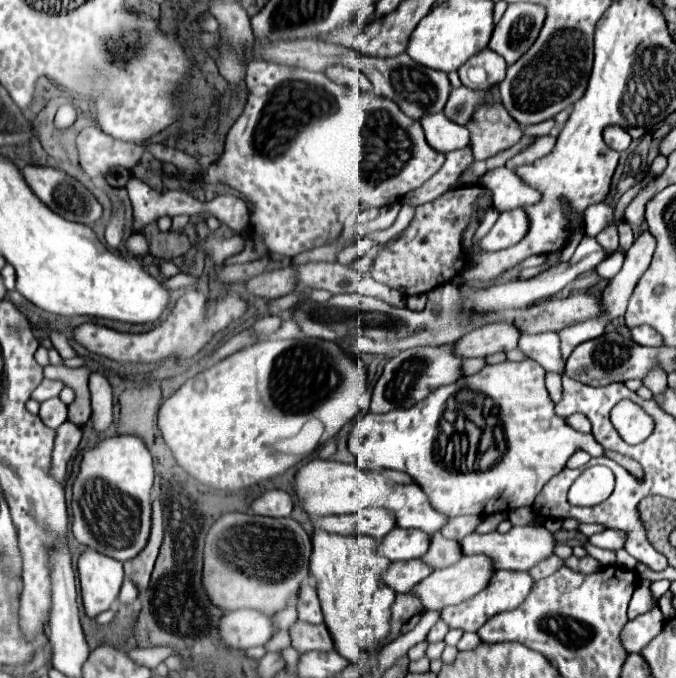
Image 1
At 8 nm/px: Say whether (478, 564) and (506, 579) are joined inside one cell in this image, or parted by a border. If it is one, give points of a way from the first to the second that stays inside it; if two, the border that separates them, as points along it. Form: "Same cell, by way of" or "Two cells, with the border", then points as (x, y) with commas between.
Two cells, with the border (441, 611), (448, 606), (468, 600), (468, 598), (475, 596), (478, 592), (484, 591), (490, 585), (490, 580), (497, 569)

